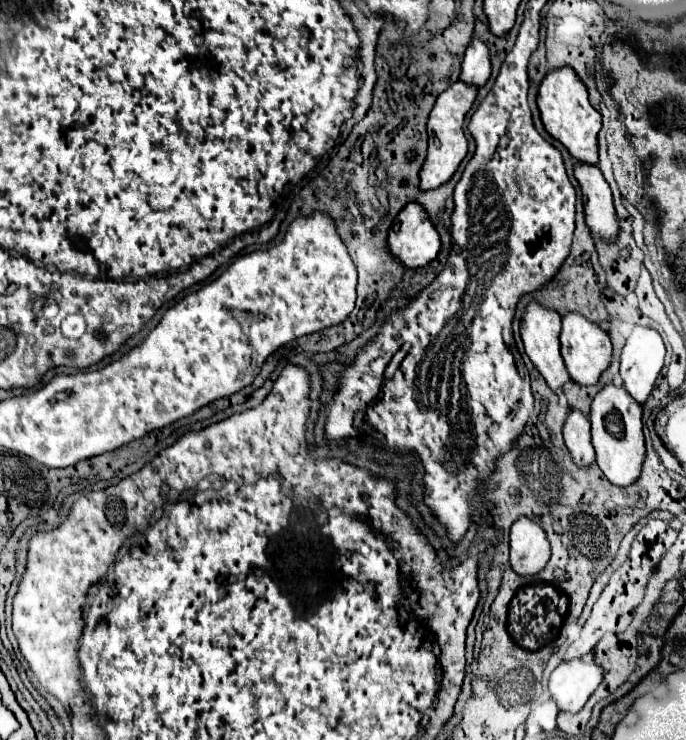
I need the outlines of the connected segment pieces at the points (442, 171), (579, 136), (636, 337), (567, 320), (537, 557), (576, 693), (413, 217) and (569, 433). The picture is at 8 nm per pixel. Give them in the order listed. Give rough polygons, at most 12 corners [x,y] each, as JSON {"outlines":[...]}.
{"outlines":[[[454,82],[436,100],[426,128],[420,190],[448,182],[464,160],[462,122],[476,88]],[[576,72],[538,90],[546,132],[578,164],[598,164],[600,112]],[[634,326],[620,360],[626,392],[644,404],[664,366],[664,342]],[[580,314],[562,318],[572,380],[592,386],[612,362],[608,334]],[[520,518],[510,530],[510,568],[538,574],[550,558],[544,530]],[[582,658],[550,676],[560,710],[578,712],[600,686],[604,670]],[[416,202],[396,216],[388,252],[404,268],[438,256],[440,236]],[[570,410],[566,448],[580,468],[594,462],[590,420]]]}

